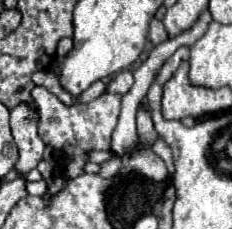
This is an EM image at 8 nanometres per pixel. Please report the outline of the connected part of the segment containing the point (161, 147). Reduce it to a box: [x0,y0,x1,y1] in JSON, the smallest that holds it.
[152,140,174,176]

